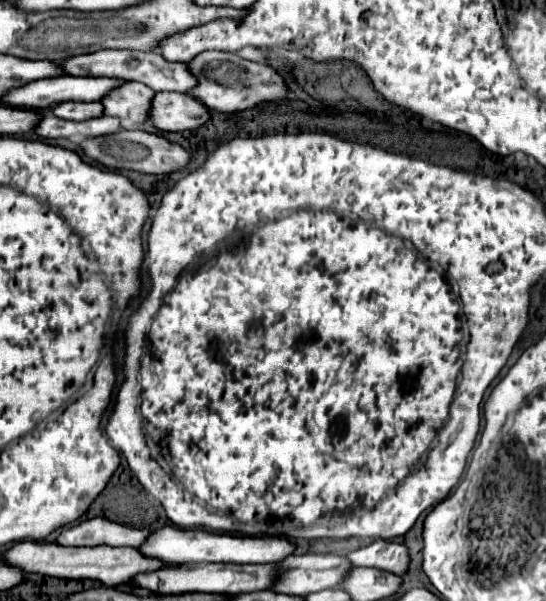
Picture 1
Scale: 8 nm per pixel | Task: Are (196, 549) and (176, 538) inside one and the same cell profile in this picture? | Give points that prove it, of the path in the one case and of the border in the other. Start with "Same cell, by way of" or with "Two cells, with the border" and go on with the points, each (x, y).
Same cell, by way of (186, 549)

